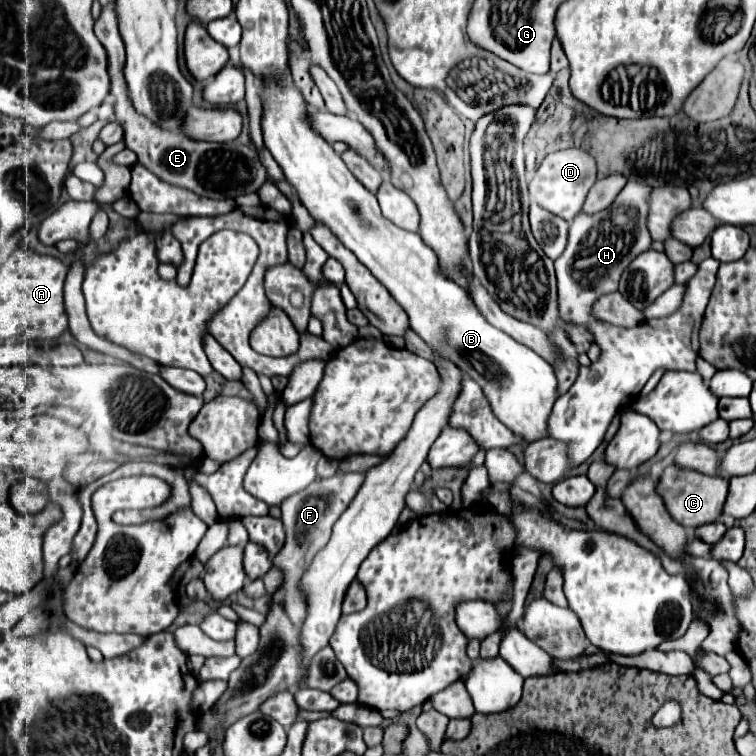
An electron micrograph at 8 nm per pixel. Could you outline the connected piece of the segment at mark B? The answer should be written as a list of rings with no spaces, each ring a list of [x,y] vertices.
[[[269,82],[261,86],[261,98],[265,104],[261,122],[265,146],[309,214],[325,224],[391,292],[407,312],[411,328],[433,352],[453,360],[483,388],[493,414],[509,426],[513,434],[527,444],[541,440],[539,434],[547,430],[551,406],[559,398],[551,364],[539,358],[531,348],[491,326],[479,314],[469,294],[439,274],[437,254],[417,232],[407,232],[383,218],[375,194],[349,172],[333,146],[311,128],[307,122],[307,104],[293,84],[283,88]]]

